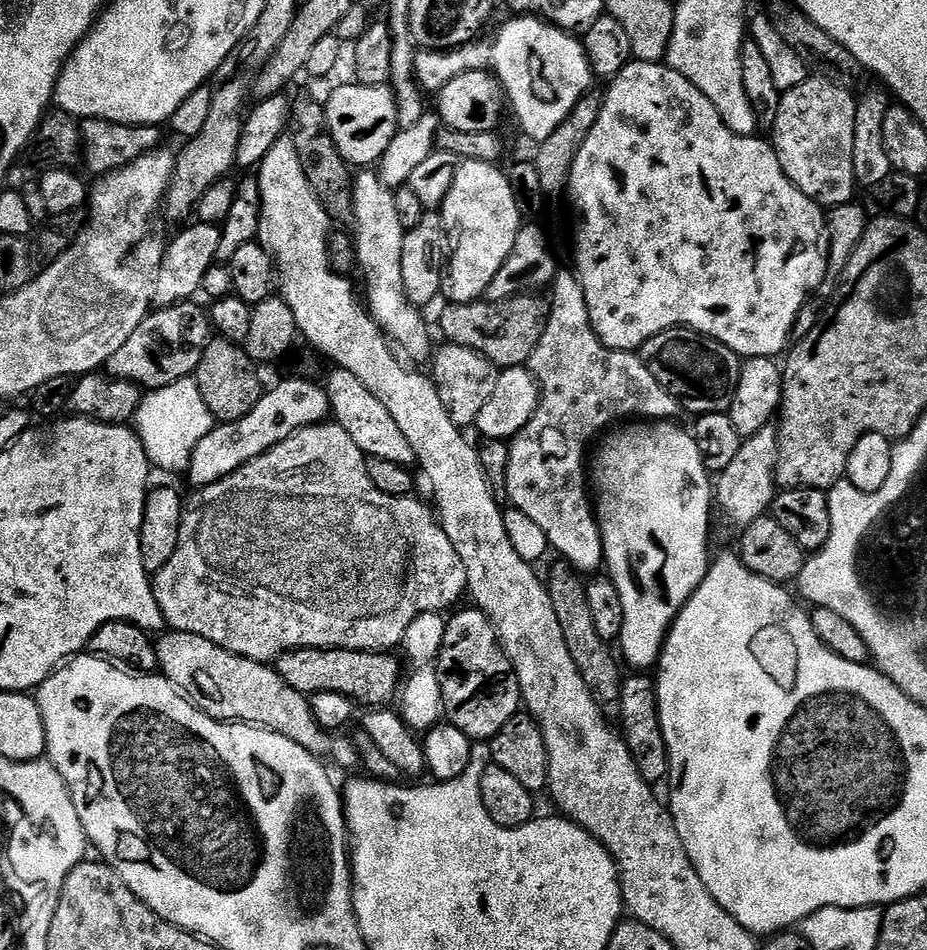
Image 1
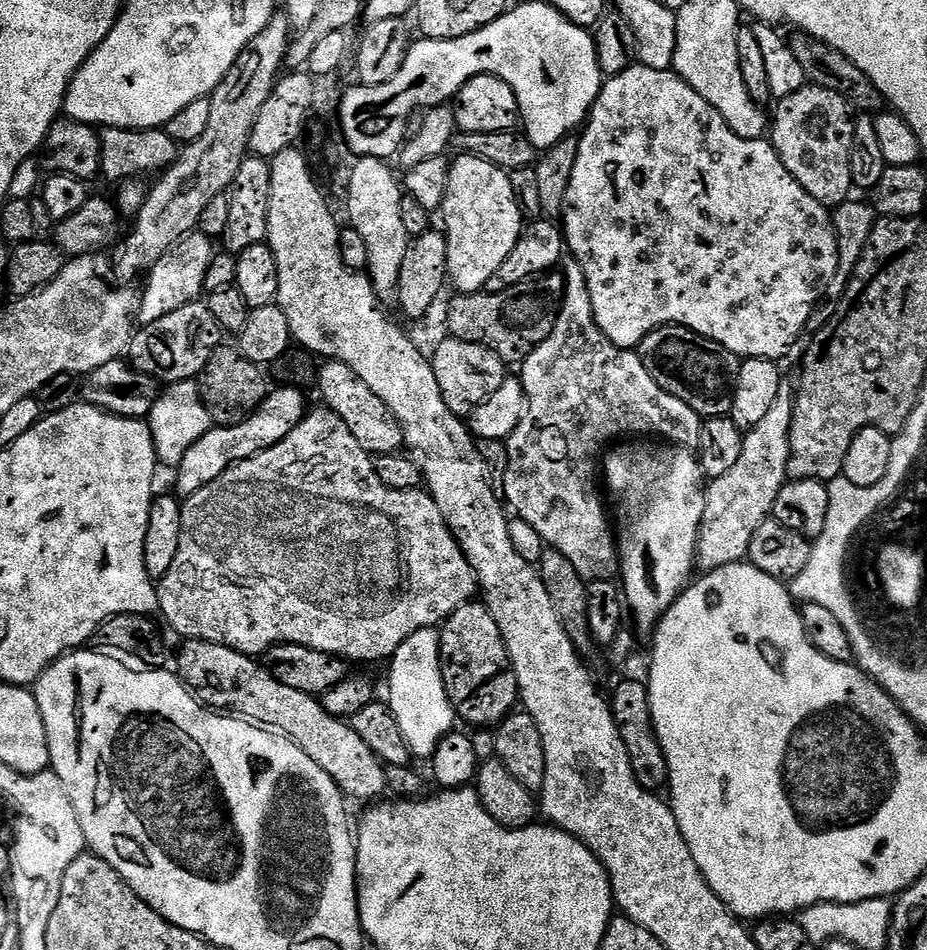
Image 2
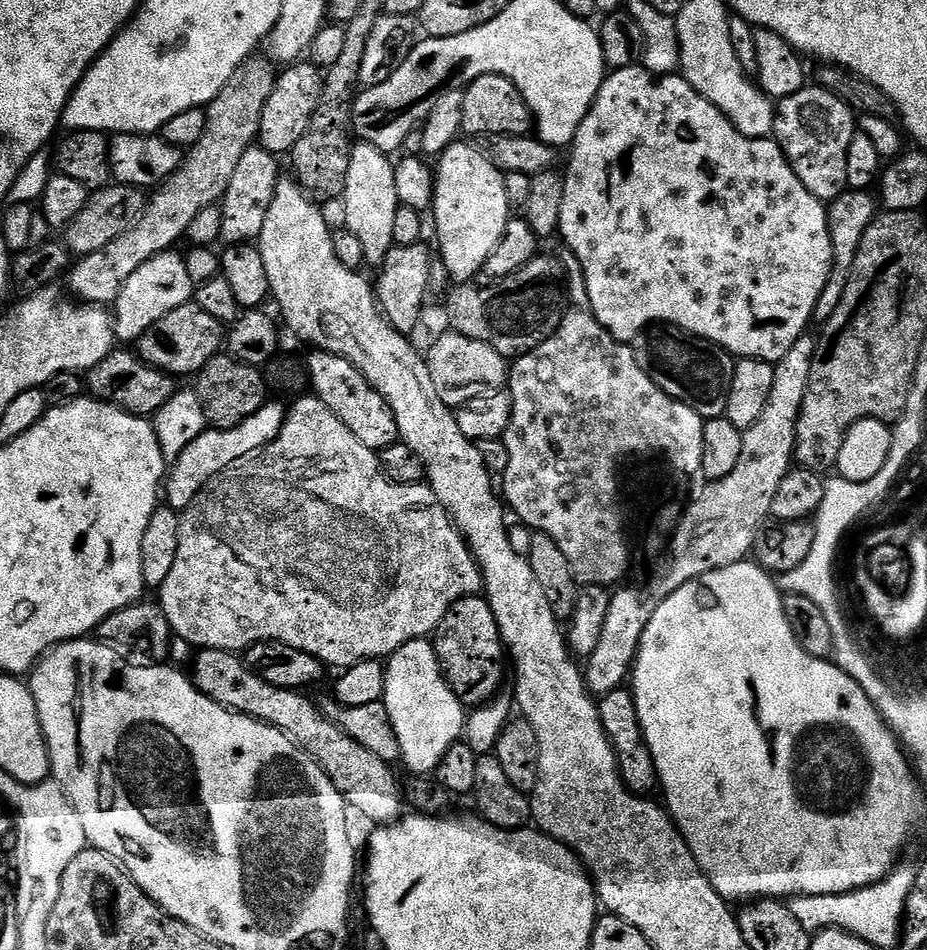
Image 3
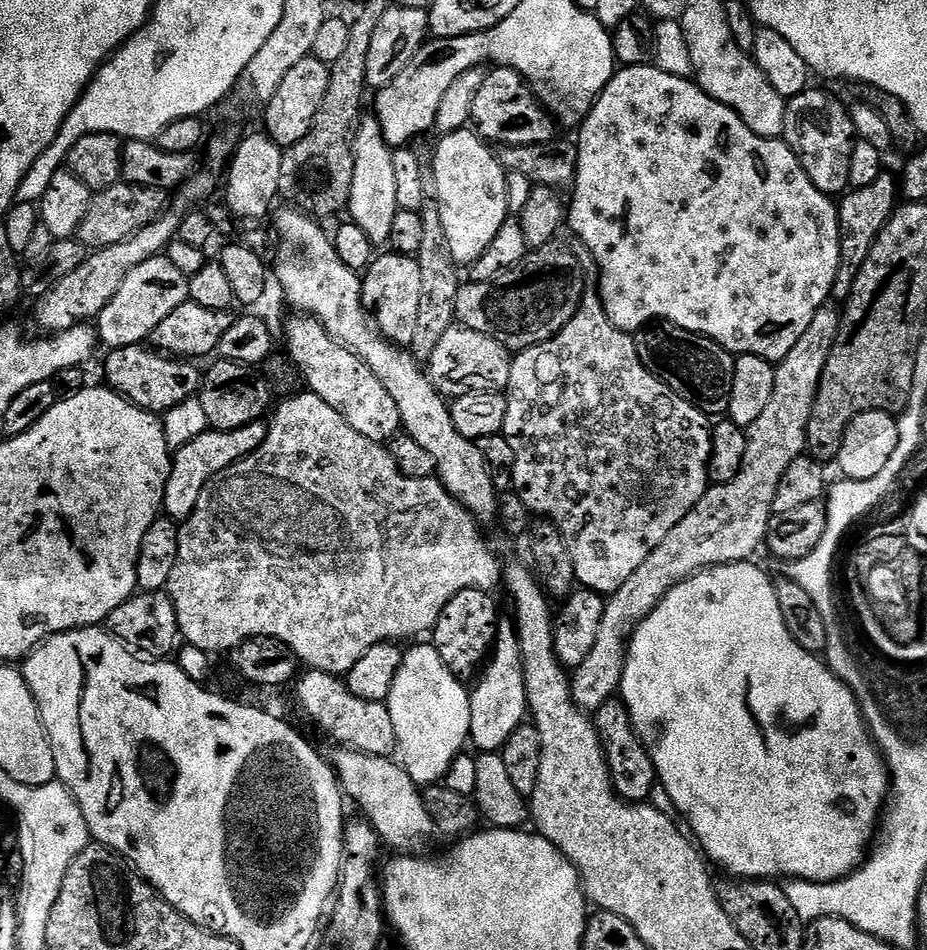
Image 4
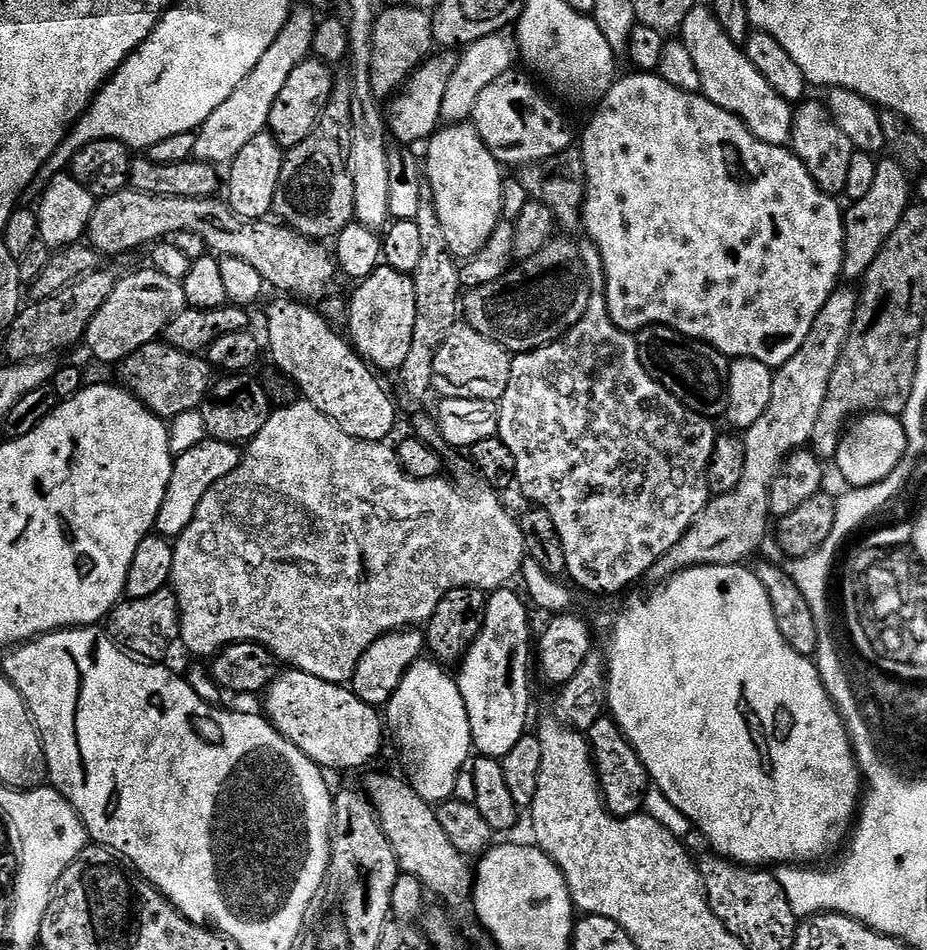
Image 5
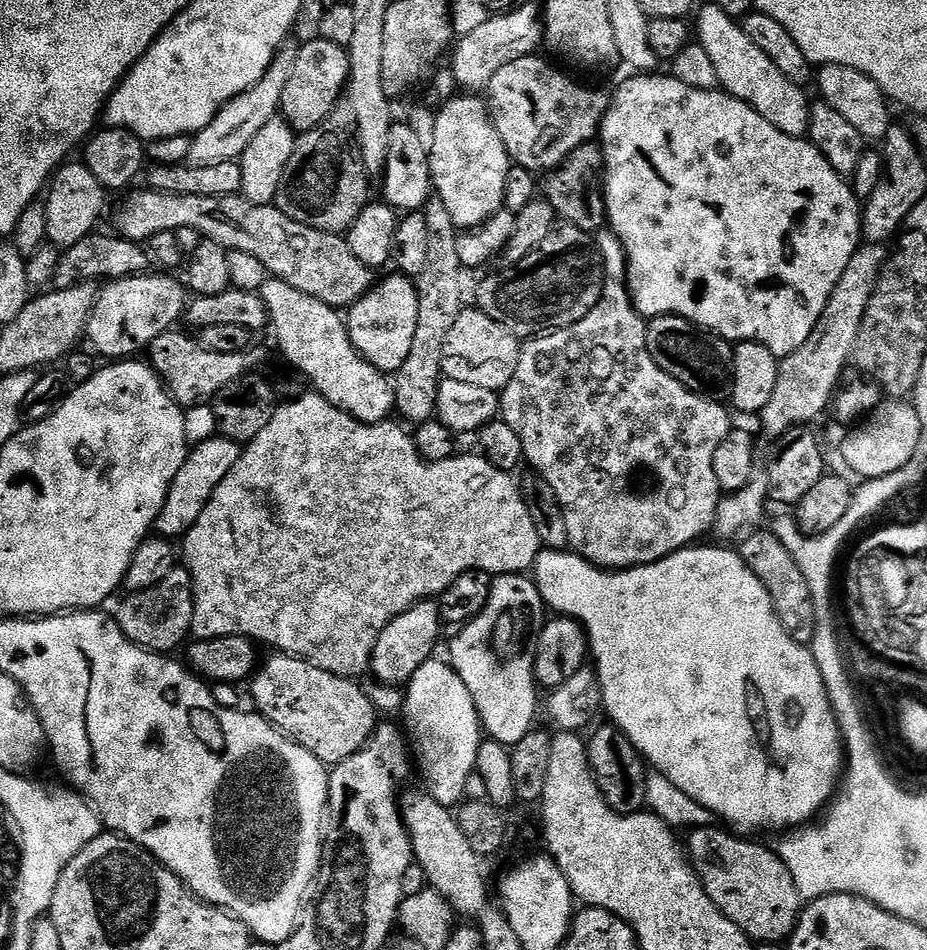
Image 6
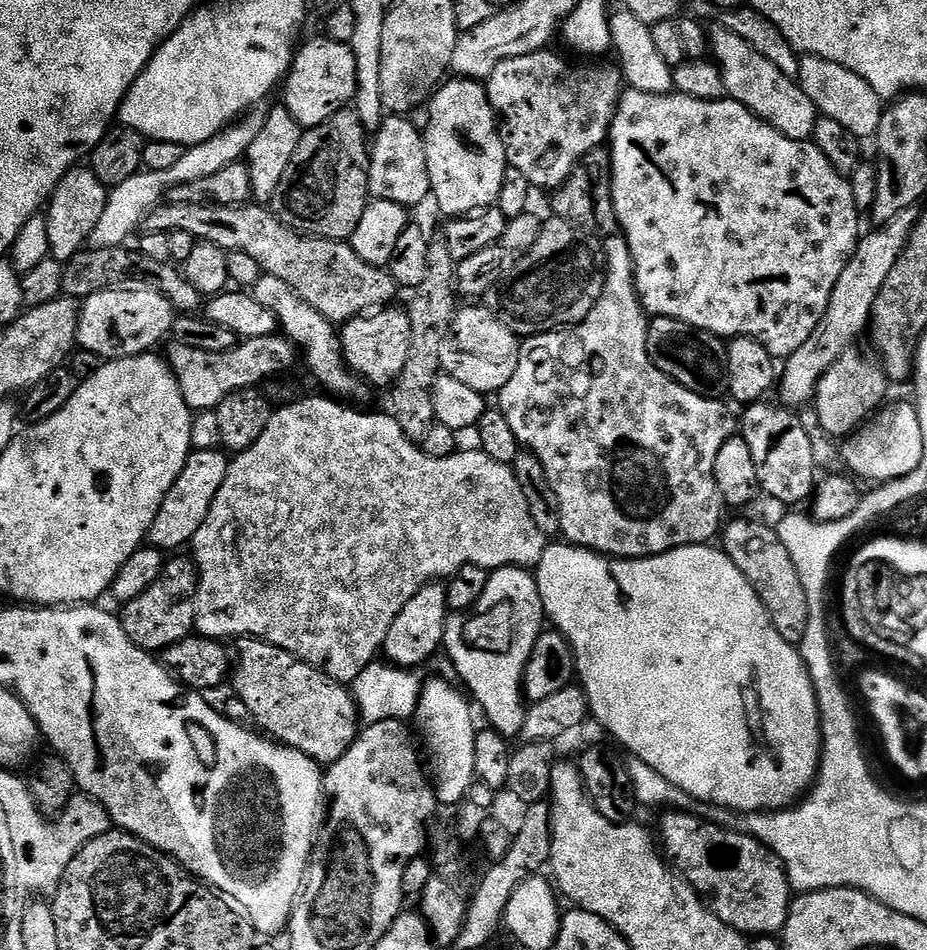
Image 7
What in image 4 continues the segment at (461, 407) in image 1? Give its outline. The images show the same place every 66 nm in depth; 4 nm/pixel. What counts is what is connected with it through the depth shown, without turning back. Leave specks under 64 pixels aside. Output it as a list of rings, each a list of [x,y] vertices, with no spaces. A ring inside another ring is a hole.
[[[454,326],[446,330],[438,346],[434,346],[434,354],[426,361],[426,371],[436,391],[448,398],[471,392],[503,393],[510,382],[513,359],[513,353],[504,348],[502,342],[494,342],[494,338],[486,338],[476,330]]]

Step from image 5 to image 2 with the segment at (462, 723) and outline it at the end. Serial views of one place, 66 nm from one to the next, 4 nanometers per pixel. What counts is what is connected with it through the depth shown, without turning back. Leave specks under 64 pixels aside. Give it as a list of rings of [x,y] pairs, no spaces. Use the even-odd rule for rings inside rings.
[[[423,628],[410,634],[410,638],[406,638],[406,642],[402,642],[402,646],[398,646],[398,650],[390,657],[391,664],[392,669],[388,672],[388,697],[386,697],[388,708],[394,714],[402,730],[402,738],[406,738],[408,749],[412,751],[413,757],[430,758],[436,753],[438,742],[442,742],[442,738],[448,732],[453,731],[457,723],[456,711],[452,709],[452,703],[446,694],[446,686],[442,678],[439,631],[436,628]]]

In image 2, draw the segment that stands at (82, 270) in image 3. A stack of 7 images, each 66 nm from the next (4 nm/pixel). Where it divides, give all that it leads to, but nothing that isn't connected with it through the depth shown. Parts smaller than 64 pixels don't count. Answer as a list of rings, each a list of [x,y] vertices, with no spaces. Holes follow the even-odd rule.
[[[277,11],[270,18],[266,30],[262,34],[256,35],[253,40],[243,48],[242,54],[230,66],[226,78],[213,90],[210,97],[210,118],[206,122],[206,130],[199,138],[194,138],[194,142],[183,145],[180,149],[180,157],[172,165],[164,169],[160,180],[153,188],[147,189],[144,205],[140,207],[139,212],[134,217],[136,225],[132,228],[132,233],[125,238],[124,244],[115,245],[116,253],[112,256],[112,276],[120,284],[128,284],[136,275],[147,273],[149,268],[153,268],[186,234],[197,231],[198,218],[206,211],[206,206],[212,199],[225,195],[231,189],[234,178],[238,178],[238,169],[242,167],[242,162],[250,155],[248,147],[250,146],[250,134],[254,134],[254,122],[258,122],[258,114],[262,111],[262,105],[265,104],[266,98],[274,90],[276,81],[282,75],[282,69],[286,64],[288,55],[288,45],[293,37],[294,29],[288,21],[287,12]]]

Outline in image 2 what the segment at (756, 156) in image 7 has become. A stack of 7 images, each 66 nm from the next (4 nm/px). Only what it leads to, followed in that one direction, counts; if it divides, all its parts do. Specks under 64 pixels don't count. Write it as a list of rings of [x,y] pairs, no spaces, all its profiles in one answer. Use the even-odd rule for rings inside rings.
[[[638,62],[627,68],[622,74],[609,76],[601,83],[600,93],[594,102],[592,111],[588,114],[586,123],[583,125],[583,132],[584,136],[579,137],[580,145],[578,146],[578,158],[574,162],[574,174],[570,174],[570,186],[566,190],[566,198],[564,199],[562,231],[567,251],[580,263],[580,269],[588,283],[590,306],[594,306],[594,318],[598,322],[602,334],[606,334],[606,338],[610,338],[610,342],[614,342],[614,346],[636,350],[639,349],[641,342],[646,338],[646,334],[650,334],[655,328],[663,328],[665,324],[681,324],[683,328],[694,330],[698,334],[726,346],[726,350],[730,350],[735,356],[783,361],[783,356],[795,346],[796,339],[803,334],[804,327],[807,326],[808,319],[811,318],[812,311],[816,308],[816,299],[827,293],[830,282],[838,270],[838,242],[832,229],[832,217],[829,209],[819,204],[814,198],[810,198],[810,194],[806,194],[806,190],[802,190],[802,186],[794,178],[794,174],[790,174],[790,170],[786,170],[786,166],[782,166],[782,158],[778,158],[772,143],[764,138],[758,140],[738,138],[738,134],[734,134],[734,130],[724,121],[722,114],[718,114],[718,110],[714,110],[714,106],[710,106],[710,102],[706,102],[706,98],[702,98],[702,94],[695,92],[683,78],[676,75],[675,71],[650,70]]]

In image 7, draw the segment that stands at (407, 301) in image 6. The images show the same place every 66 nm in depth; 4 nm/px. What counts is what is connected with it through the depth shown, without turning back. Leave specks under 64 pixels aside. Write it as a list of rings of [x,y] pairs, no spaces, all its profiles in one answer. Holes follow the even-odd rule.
[[[385,306],[371,314],[356,316],[339,329],[340,347],[344,350],[344,361],[348,367],[373,389],[387,389],[402,374],[402,366],[406,366],[406,357],[410,354],[410,318],[403,307]]]

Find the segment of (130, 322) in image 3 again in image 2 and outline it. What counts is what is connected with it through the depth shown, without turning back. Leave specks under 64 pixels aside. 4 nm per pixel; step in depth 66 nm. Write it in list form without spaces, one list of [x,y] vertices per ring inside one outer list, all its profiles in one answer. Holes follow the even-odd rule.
[[[198,230],[191,232],[170,250],[166,250],[166,254],[158,258],[154,267],[148,269],[146,273],[148,281],[144,284],[140,304],[138,300],[138,320],[141,325],[158,322],[158,318],[166,318],[166,314],[174,314],[174,310],[201,299],[205,291],[206,270],[209,269],[214,255],[212,244],[214,244],[213,237]]]

